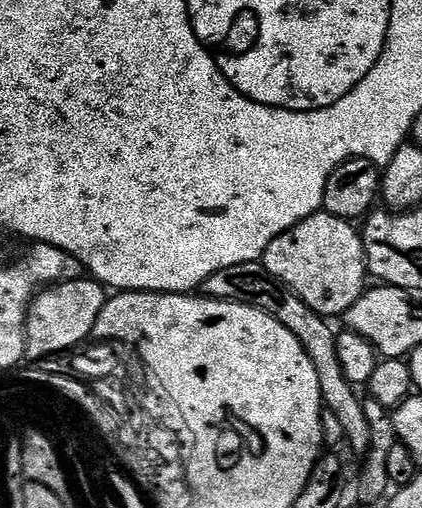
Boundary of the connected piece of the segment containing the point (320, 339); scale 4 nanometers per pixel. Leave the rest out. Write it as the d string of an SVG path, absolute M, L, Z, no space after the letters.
M252 262L249 264L238 264L237 266L225 266L225 270L217 270L211 275L206 282L203 283L201 289L202 295L209 300L224 300L225 302L237 302L238 304L248 304L257 310L265 310L265 314L269 314L273 318L277 318L277 322L281 322L285 326L285 330L289 330L289 334L293 334L293 338L297 338L297 342L301 342L301 346L305 350L305 354L309 354L309 358L314 362L317 370L317 383L321 386L321 398L323 399L323 407L333 418L337 418L339 423L339 431L342 439L347 439L347 444L353 451L359 454L366 453L367 443L371 435L367 429L365 422L365 410L363 409L363 400L358 396L356 385L349 382L349 378L345 378L345 372L341 370L341 362L337 354L337 335L336 329L331 329L326 319L319 316L309 306L305 306L305 302L301 302L301 298L297 298L297 294L293 294L293 290L283 287L278 280L273 279L264 270L262 263Z

